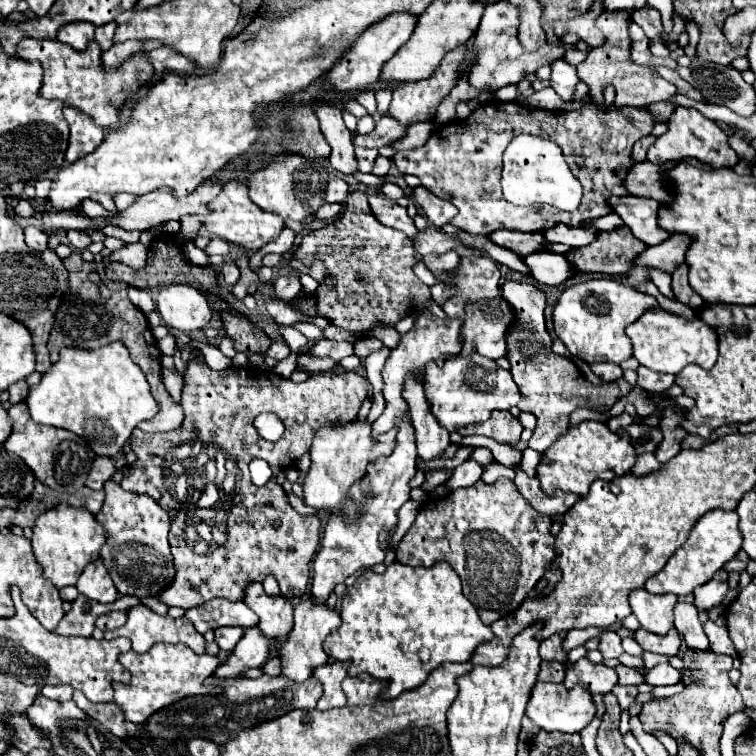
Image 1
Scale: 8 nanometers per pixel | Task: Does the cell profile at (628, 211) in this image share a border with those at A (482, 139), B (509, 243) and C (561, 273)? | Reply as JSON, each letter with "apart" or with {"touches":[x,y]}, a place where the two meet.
{"A":{"touches":[613,195]},"B":"apart","C":"apart"}

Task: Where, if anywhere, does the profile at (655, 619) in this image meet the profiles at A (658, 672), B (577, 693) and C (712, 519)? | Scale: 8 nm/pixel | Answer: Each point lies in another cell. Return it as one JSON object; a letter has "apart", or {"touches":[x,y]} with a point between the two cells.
{"A":"apart","B":"apart","C":{"touches":[661,593]}}

